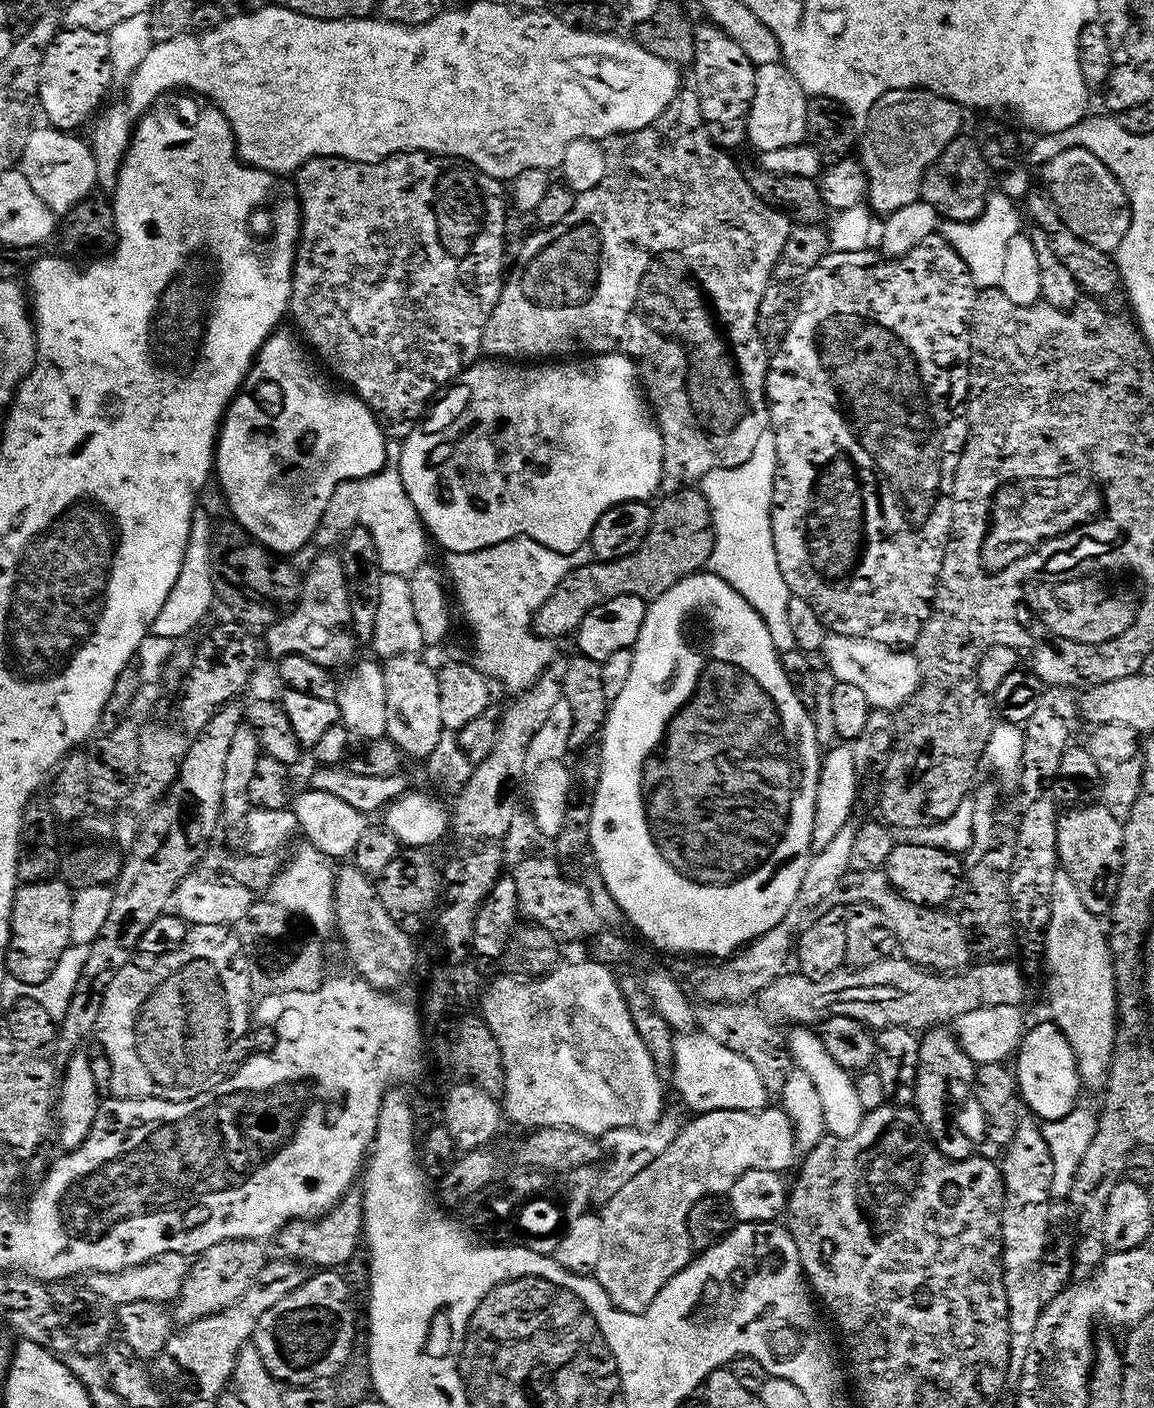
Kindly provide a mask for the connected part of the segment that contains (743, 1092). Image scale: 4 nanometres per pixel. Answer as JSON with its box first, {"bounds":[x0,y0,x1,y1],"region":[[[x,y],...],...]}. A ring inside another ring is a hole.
{"bounds":[674,1034,770,1114],"region":[[[695,1034],[684,1045],[677,1047],[674,1053],[676,1060],[676,1088],[680,1096],[693,1108],[693,1113],[703,1114],[706,1112],[762,1112],[769,1107],[770,1094],[762,1082],[758,1070],[754,1070],[742,1054],[734,1054],[726,1046],[714,1042],[706,1034]]]}

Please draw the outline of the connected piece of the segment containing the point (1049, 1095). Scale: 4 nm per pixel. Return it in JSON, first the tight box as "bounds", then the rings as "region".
{"bounds":[1014,1023,1082,1122],"region":[[[1055,1023],[1029,1027],[1018,1049],[1019,1058],[1014,1073],[1027,1111],[1047,1122],[1062,1120],[1078,1108],[1082,1087],[1080,1067],[1076,1064],[1072,1043],[1060,1033]]]}

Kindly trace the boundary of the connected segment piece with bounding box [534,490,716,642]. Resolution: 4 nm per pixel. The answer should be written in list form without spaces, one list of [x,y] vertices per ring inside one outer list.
[[[685,490],[664,499],[668,500],[655,505],[652,529],[638,551],[618,560],[608,560],[604,564],[585,563],[560,583],[546,606],[538,610],[534,621],[537,636],[560,642],[563,636],[568,636],[571,632],[573,635],[579,629],[590,610],[614,598],[637,596],[639,600],[651,602],[666,594],[666,590],[678,586],[678,582],[686,577],[703,573],[707,569],[711,555],[714,554],[716,533],[705,493]]]

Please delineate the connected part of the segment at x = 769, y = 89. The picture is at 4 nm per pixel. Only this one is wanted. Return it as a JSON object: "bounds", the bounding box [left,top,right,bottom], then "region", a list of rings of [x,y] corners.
{"bounds":[748,63,810,153],"region":[[[783,63],[759,65],[756,70],[756,97],[748,119],[748,140],[757,148],[757,153],[773,152],[790,146],[798,146],[802,143],[802,136],[796,133],[796,128],[802,128],[802,130],[808,128],[808,117],[810,115],[808,103],[810,103],[808,93],[798,82],[796,75]]]}

